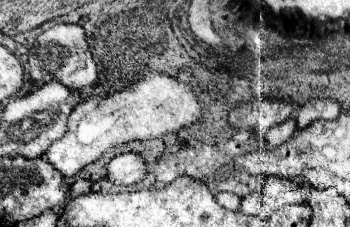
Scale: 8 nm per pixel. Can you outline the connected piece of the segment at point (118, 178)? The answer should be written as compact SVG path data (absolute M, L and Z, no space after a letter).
M119 154L107 164L107 176L119 186L133 186L147 176L147 160L139 154Z

